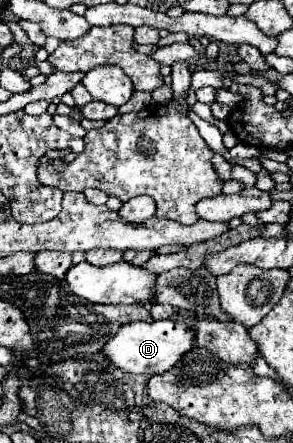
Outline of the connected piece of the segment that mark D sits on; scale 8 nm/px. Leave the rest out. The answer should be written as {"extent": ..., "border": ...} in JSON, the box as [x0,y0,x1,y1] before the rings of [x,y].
{"extent":[102,320,196,376],"border":[[[174,320],[132,322],[132,324],[124,324],[118,330],[118,334],[108,340],[108,344],[102,350],[102,356],[106,356],[112,364],[116,364],[122,372],[154,376],[174,368],[174,364],[178,364],[182,356],[194,348],[194,338],[196,338],[194,330],[182,322],[174,322]]]}

